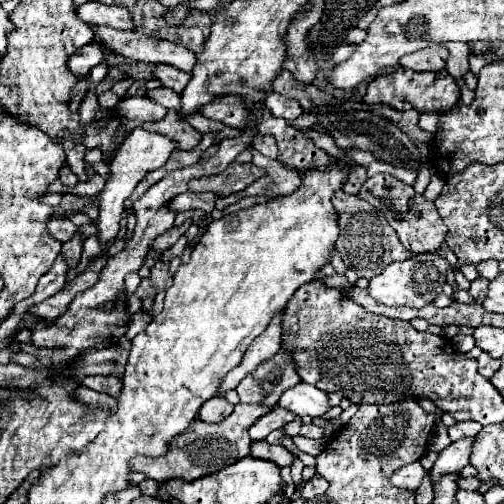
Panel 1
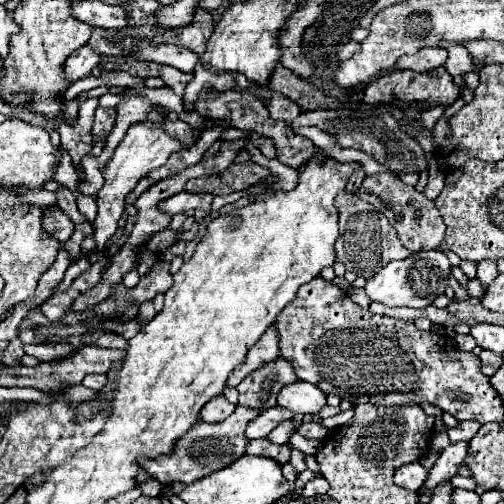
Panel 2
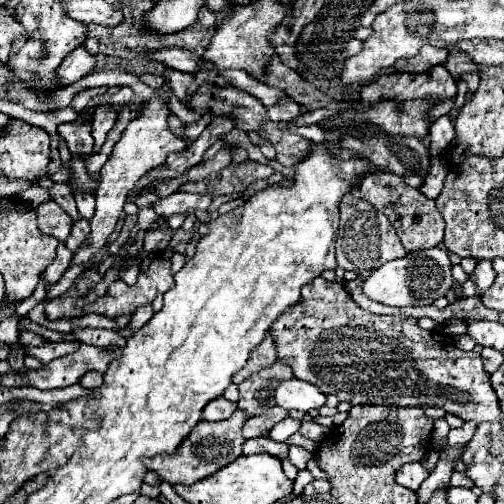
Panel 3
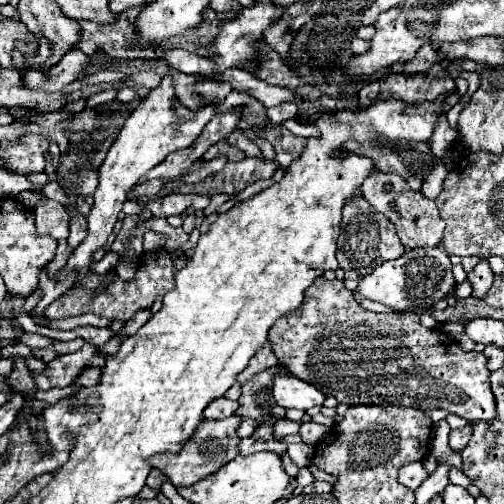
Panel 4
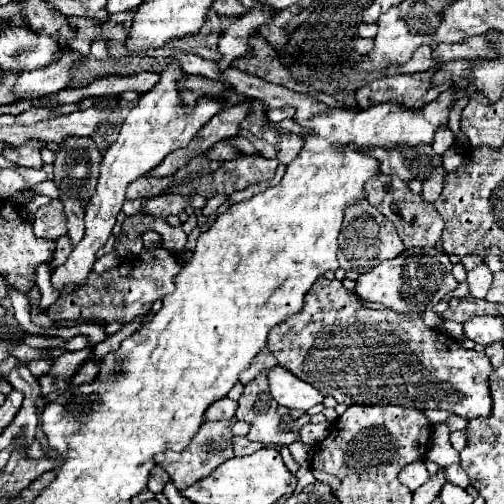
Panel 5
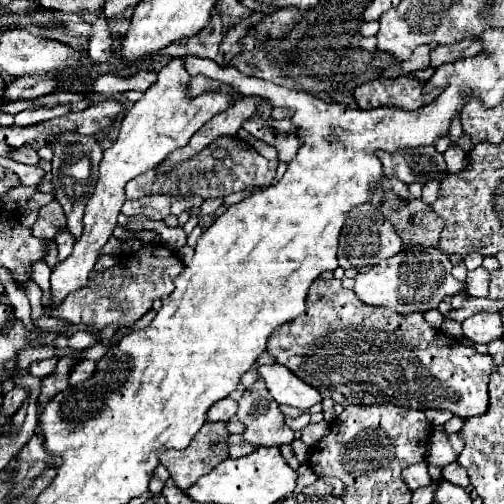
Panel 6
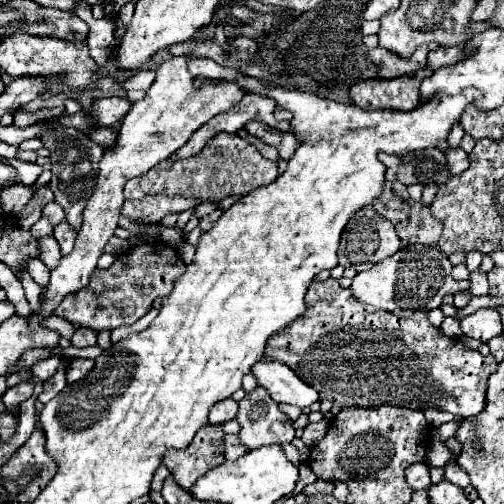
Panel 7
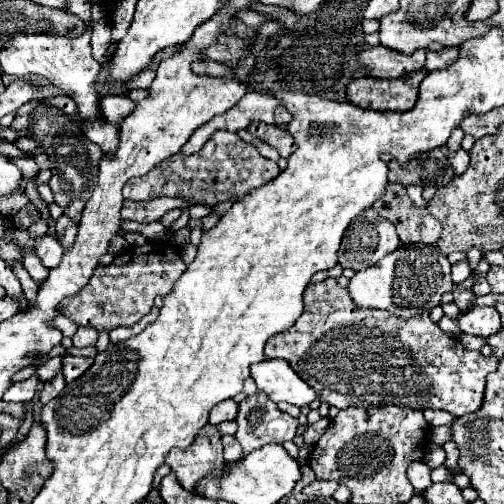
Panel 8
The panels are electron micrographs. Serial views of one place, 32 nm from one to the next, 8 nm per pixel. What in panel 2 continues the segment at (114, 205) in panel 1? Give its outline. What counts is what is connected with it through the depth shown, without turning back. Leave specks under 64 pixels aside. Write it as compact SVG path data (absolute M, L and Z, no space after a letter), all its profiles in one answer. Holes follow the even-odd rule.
M150 112L150 118L144 120L144 122L138 122L134 126L128 128L124 140L116 146L114 150L114 156L110 158L110 162L106 164L104 168L104 186L102 190L98 192L96 196L96 204L98 204L98 216L94 220L94 238L96 238L96 244L98 248L102 250L106 246L106 242L116 234L118 230L118 220L124 212L124 206L126 206L126 196L134 190L134 186L138 184L138 180L142 176L146 176L150 170L154 168L160 168L166 164L168 156L176 150L182 150L182 144L178 140L174 140L172 136L168 136L160 126L162 126L164 118L160 118L158 112Z

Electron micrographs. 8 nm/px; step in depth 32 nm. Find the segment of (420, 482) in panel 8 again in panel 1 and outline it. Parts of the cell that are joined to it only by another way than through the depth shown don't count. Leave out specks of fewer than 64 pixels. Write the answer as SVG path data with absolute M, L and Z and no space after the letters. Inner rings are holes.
M412 462L412 464L406 464L406 466L398 468L396 472L392 472L390 480L398 488L416 490L420 486L420 482L422 482L424 476L426 476L426 470L422 468L422 464L420 462Z

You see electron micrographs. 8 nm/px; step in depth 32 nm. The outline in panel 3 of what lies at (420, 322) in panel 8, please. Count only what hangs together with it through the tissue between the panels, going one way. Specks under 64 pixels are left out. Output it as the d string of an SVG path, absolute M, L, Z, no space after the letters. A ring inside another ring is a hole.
M318 276L316 280L312 280L312 284L308 284L308 286L302 288L300 304L296 304L296 308L290 308L288 312L284 312L284 316L280 316L280 320L276 320L276 324L272 324L270 332L276 338L278 358L284 360L294 370L296 378L306 380L306 382L318 386L320 392L324 392L324 394L338 396L338 400L342 400L342 402L350 402L350 404L396 404L396 406L408 406L408 404L412 404L412 406L420 406L420 408L436 406L436 408L442 408L442 410L446 410L446 412L462 418L462 420L474 420L474 422L496 422L502 416L500 404L498 404L498 396L496 396L494 388L490 386L490 376L484 372L480 354L458 350L448 336L444 336L444 334L440 334L436 330L422 330L422 328L418 328L418 324L416 324L414 318L378 316L378 314L370 314L370 312L362 310L352 300L352 296L346 292L346 288L340 282L328 282L322 276Z

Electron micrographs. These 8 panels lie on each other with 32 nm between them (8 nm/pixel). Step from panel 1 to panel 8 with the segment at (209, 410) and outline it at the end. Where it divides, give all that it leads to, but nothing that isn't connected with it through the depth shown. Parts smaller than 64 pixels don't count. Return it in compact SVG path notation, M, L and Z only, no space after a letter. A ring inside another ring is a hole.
M222 400L220 404L216 404L216 408L212 408L210 422L216 426L224 420L234 420L236 414L238 414L238 404L234 400Z

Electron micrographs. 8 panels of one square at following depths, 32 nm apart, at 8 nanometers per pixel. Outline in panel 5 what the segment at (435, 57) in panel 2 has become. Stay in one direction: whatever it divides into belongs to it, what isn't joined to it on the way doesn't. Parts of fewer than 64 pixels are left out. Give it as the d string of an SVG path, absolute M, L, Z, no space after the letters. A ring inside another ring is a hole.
M420 46L414 54L414 60L410 60L406 66L402 66L402 70L406 70L406 74L416 74L416 72L424 72L432 66L434 66L432 48L430 46Z

